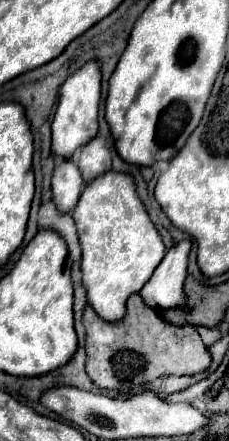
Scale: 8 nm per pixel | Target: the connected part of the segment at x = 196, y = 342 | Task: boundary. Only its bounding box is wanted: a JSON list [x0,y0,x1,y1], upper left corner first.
[82,293,212,391]

